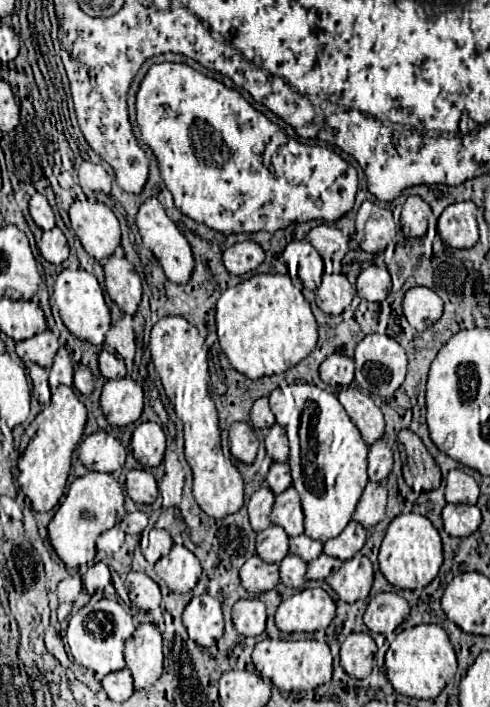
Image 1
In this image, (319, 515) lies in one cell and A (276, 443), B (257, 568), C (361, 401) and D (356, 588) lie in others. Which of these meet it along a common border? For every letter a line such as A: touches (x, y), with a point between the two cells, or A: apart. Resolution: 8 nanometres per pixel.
A: touches (286, 437)
B: apart
C: touches (351, 419)
D: apart

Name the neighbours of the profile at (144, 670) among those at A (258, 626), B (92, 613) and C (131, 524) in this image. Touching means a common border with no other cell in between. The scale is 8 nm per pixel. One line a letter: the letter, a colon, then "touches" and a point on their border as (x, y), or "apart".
A: apart
B: touches (124, 644)
C: apart

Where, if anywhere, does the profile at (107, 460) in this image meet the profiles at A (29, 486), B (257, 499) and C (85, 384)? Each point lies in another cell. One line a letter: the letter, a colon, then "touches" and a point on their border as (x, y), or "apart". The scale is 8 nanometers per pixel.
A: touches (78, 442)
B: apart
C: apart

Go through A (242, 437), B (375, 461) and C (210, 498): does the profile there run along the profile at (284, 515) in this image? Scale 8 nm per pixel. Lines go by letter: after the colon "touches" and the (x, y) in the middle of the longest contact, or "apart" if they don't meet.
A: apart
B: apart
C: apart

